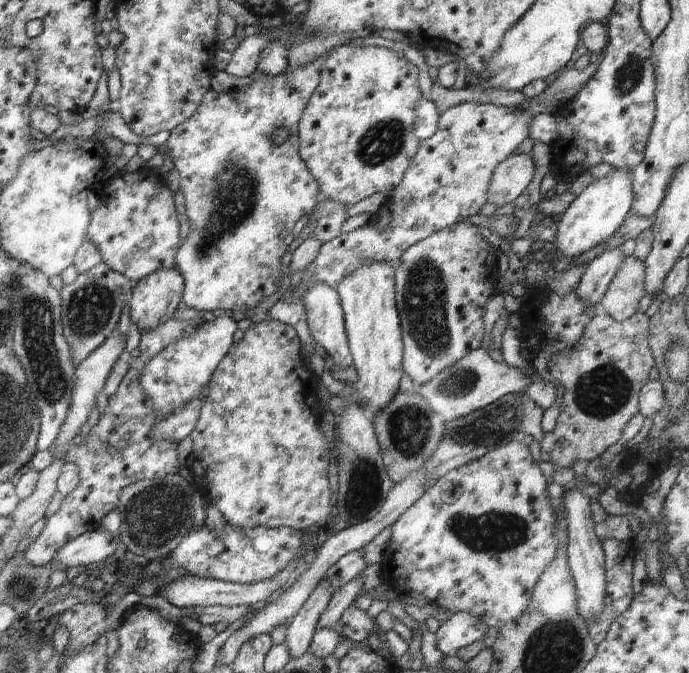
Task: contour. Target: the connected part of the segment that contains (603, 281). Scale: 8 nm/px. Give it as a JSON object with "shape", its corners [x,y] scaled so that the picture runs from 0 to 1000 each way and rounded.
{"shape":[[[894,368],[856,388],[839,426],[835,428],[836,437],[848,450],[864,456],[871,455],[874,441],[882,431],[884,419],[891,413],[907,383],[909,379],[901,368]]]}

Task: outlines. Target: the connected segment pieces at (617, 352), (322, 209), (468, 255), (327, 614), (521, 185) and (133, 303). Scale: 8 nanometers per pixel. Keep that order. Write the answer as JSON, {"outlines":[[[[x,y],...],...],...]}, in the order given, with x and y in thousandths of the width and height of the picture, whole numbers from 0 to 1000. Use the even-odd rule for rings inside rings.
{"outlines":[[[[871,462],[848,486],[833,520],[819,519],[797,532],[797,553],[819,577],[801,645],[806,657],[798,676],[806,692],[830,695],[836,684],[858,686],[900,657],[906,634],[927,614],[929,578],[942,566],[940,556],[951,544],[940,508],[942,484],[936,465],[925,464],[897,478]]],[[[464,296],[453,324],[459,325],[450,351],[459,352],[467,363],[495,348],[495,336],[504,325],[502,315],[508,306],[489,302],[482,296]]],[[[668,330],[599,363],[578,386],[567,389],[573,401],[573,450],[585,505],[585,553],[604,575],[624,568],[633,556],[698,516],[702,499],[700,470],[711,443],[723,435],[721,373],[702,357],[695,336]]],[[[522,853],[522,856],[505,865],[499,874],[495,874],[489,881],[485,881],[480,886],[473,906],[463,918],[460,933],[485,935],[491,927],[493,917],[499,912],[499,908],[515,895],[517,884],[525,877],[527,868],[528,857]]],[[[771,227],[746,229],[733,235],[721,244],[710,267],[710,300],[726,308],[746,300],[755,288],[765,285],[776,254]]],[[[255,398],[231,401],[202,416],[193,423],[192,440],[186,443],[192,481],[197,481],[208,495],[250,474],[253,464],[264,453],[266,428],[266,410]]]]}

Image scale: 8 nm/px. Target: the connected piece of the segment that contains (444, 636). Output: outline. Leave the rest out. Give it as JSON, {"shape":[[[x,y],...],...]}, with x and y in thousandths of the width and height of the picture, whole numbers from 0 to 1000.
{"shape":[[[676,908],[657,911],[652,920],[642,918],[633,939],[634,961],[647,976],[662,975],[662,967],[701,948],[710,930],[692,915]]]}

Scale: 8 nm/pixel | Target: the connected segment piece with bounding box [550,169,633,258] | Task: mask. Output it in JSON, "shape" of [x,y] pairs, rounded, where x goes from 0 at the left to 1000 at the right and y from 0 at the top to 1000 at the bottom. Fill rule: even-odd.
{"shape":[[[894,251],[880,264],[862,267],[832,297],[814,319],[803,376],[836,383],[851,371],[859,371],[872,360],[880,360],[900,339],[919,302],[917,257],[911,251]]]}

